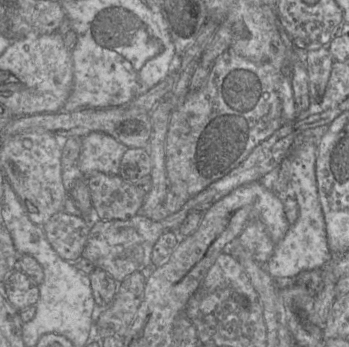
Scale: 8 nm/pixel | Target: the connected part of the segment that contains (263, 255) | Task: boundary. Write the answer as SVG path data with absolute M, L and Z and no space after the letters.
M254 218L248 221L237 241L261 265L270 259L275 246L265 225Z

